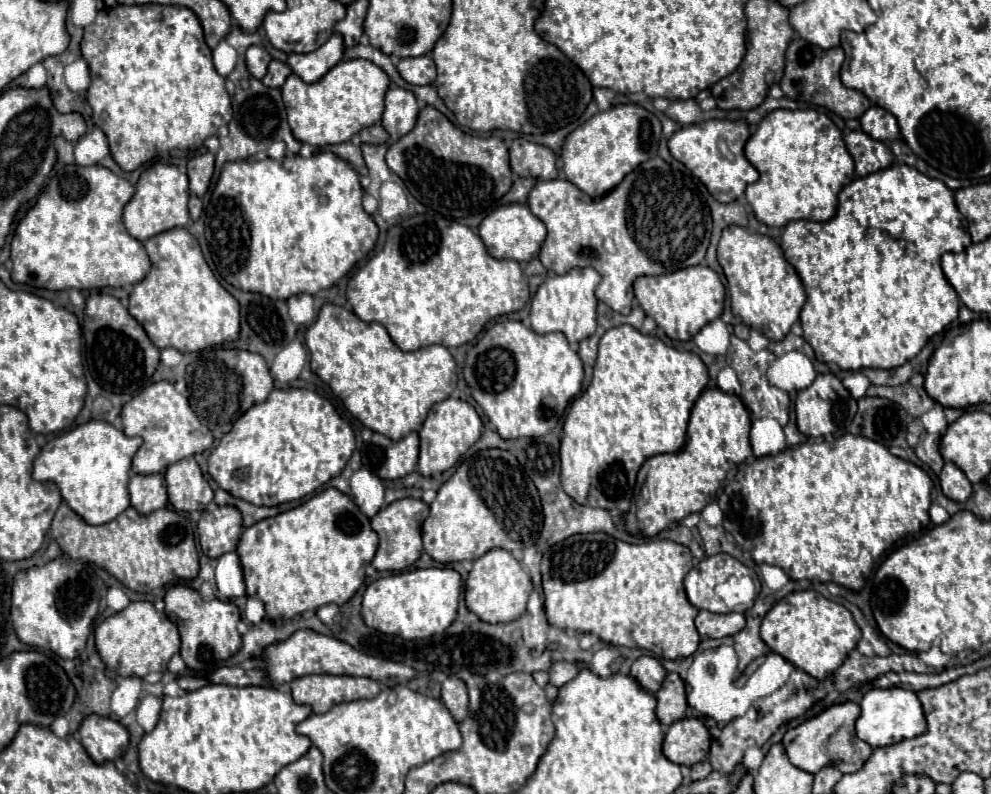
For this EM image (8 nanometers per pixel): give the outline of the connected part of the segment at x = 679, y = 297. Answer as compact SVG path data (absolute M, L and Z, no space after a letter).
M698 264L662 276L640 276L634 282L634 294L644 312L656 320L668 338L690 340L704 324L722 314L726 290L712 268Z

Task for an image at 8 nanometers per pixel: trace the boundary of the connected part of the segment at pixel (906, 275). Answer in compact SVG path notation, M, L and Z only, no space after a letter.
M892 164L890 168L884 168L882 172L874 172L870 176L864 178L856 178L852 180L846 188L842 188L840 192L840 202L838 202L838 212L834 218L826 220L826 222L814 222L814 220L794 220L790 222L780 238L780 248L784 250L786 260L796 268L804 290L806 290L806 304L800 312L800 324L804 328L804 340L812 346L816 358L820 362L834 362L838 364L842 370L860 370L860 368L896 368L902 366L904 362L908 362L910 358L914 358L922 346L938 332L942 332L952 320L958 318L958 296L954 292L954 288L950 286L950 282L946 280L942 268L940 268L940 258L944 252L962 252L972 244L968 228L966 228L966 218L958 212L956 204L954 204L954 192L936 178L928 178L926 174L918 172L916 168L910 168L908 164Z

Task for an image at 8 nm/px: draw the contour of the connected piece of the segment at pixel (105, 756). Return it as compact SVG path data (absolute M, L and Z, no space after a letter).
M90 714L80 724L80 742L98 764L122 756L128 748L128 730L114 718Z

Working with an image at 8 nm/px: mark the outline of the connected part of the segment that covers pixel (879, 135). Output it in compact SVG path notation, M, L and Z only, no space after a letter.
M880 106L868 108L864 112L864 116L860 118L860 124L868 136L872 136L880 142L890 142L900 136L900 128L898 128L896 118Z

